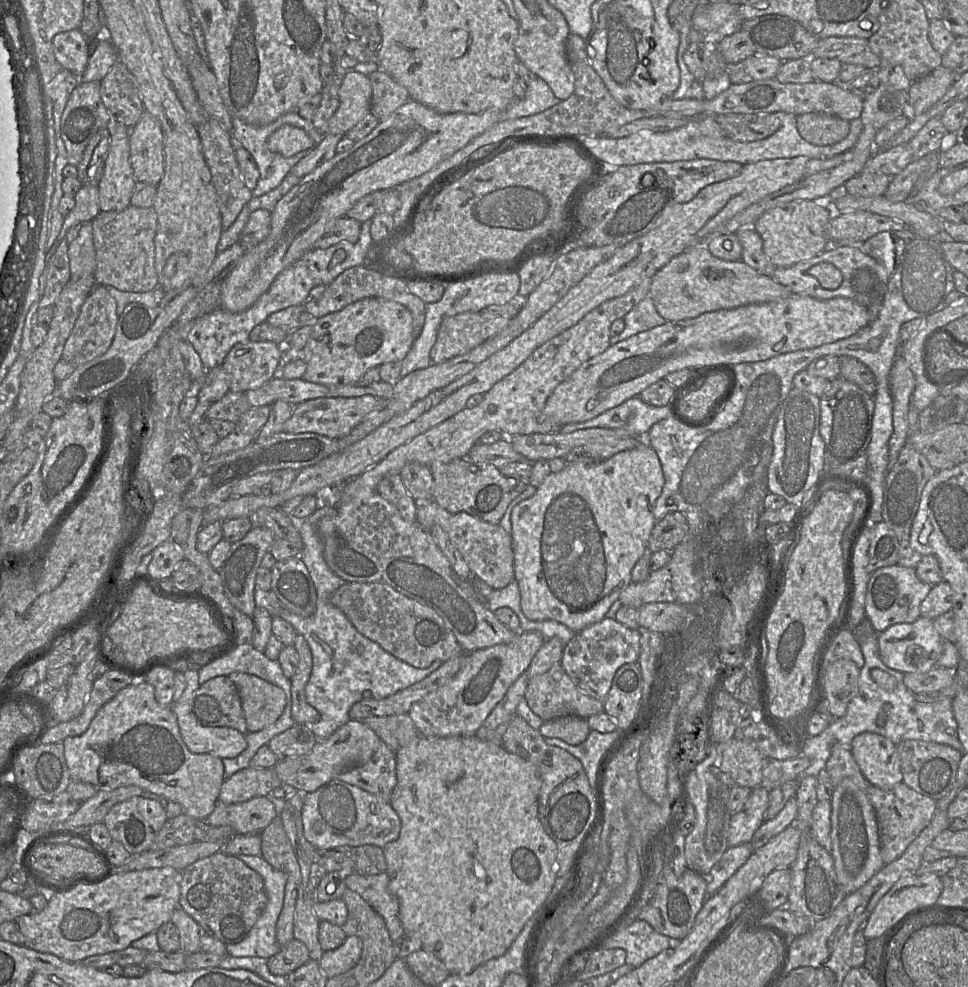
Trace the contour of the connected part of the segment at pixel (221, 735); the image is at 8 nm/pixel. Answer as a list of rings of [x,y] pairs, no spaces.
[[[198,671],[183,673],[186,687],[182,696],[169,707],[175,714],[181,737],[194,754],[210,754],[223,758],[235,758],[247,747],[244,734],[229,727],[207,727],[197,723],[190,713],[190,699],[200,686]]]

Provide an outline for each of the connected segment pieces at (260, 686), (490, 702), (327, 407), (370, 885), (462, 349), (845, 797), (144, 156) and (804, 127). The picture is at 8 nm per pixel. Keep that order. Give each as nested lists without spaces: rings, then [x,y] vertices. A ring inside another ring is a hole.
[[[232,672],[228,678],[239,694],[248,732],[270,726],[282,714],[286,696],[280,687],[243,672]]]
[[[537,631],[517,632],[516,638],[506,644],[497,644],[467,653],[465,664],[446,684],[428,693],[412,704],[408,714],[418,733],[424,737],[474,736],[508,688],[524,673],[545,639]]]
[[[372,395],[357,397],[319,397],[306,400],[295,405],[291,417],[285,422],[283,432],[306,433],[312,432],[340,439],[348,435],[363,418],[370,412],[380,410],[385,406],[385,400]]]
[[[385,872],[377,875],[349,875],[345,885],[358,893],[380,916],[387,919],[399,914],[398,899],[390,893],[389,876]]]
[[[464,312],[445,317],[430,351],[432,363],[440,364],[464,355],[501,332],[510,319],[486,319],[479,312]]]
[[[849,778],[835,788],[831,802],[831,855],[839,882],[848,894],[864,886],[884,867],[880,854],[878,824],[875,810],[863,791]]]
[[[144,111],[130,129],[129,143],[136,181],[157,186],[165,173],[164,135],[159,121]]]
[[[806,113],[796,117],[797,130],[807,142],[828,146],[836,144],[847,137],[850,122],[825,113]]]

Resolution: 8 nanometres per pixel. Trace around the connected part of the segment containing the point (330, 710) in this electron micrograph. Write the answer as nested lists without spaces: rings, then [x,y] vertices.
[[[325,505],[308,518],[297,520],[303,541],[300,558],[308,569],[317,591],[317,608],[309,617],[301,617],[288,608],[270,590],[255,588],[256,607],[264,608],[271,617],[279,616],[289,622],[295,631],[304,636],[312,653],[312,671],[305,687],[307,702],[320,714],[318,721],[307,724],[318,740],[325,740],[340,726],[347,723],[353,704],[363,699],[362,692],[370,690],[374,699],[382,699],[421,681],[440,665],[434,661],[429,667],[414,667],[384,650],[378,643],[362,635],[343,613],[330,601],[332,593],[346,581],[336,575],[324,559],[324,545],[317,530],[319,519],[325,514],[334,514],[336,505]]]

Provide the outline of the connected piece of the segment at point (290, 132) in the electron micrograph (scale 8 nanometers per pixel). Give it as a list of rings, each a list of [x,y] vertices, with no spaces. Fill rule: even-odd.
[[[288,124],[274,131],[267,140],[269,151],[287,158],[304,150],[312,150],[314,147],[314,141],[303,129]]]

